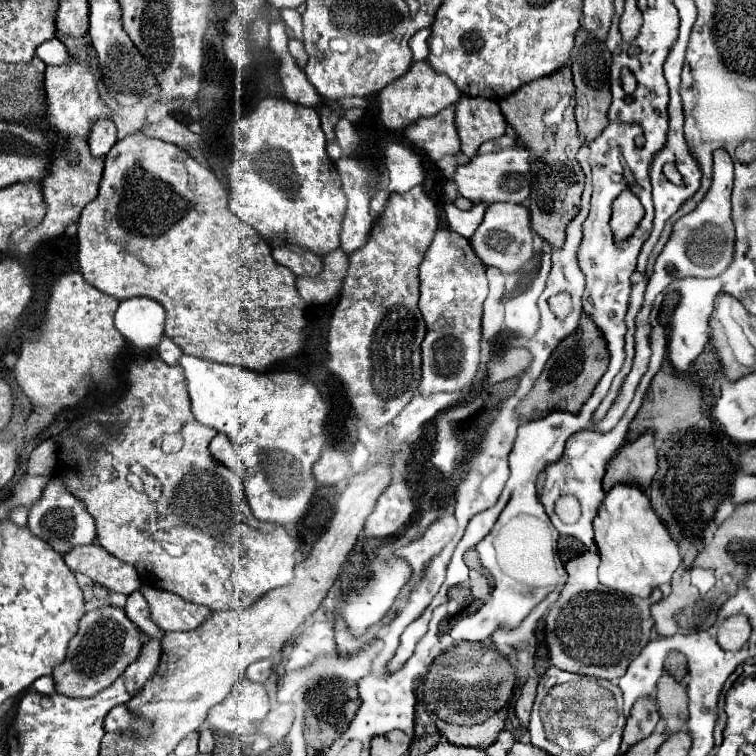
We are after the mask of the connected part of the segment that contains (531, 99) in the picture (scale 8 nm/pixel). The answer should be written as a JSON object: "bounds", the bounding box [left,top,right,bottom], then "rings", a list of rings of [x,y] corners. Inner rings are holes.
{"bounds":[499,66,585,248],"rings":[[[563,66],[541,80],[533,80],[521,86],[521,90],[499,100],[499,108],[507,124],[517,132],[517,142],[529,150],[529,160],[533,162],[533,174],[531,174],[533,178],[531,178],[531,194],[529,194],[531,226],[541,238],[545,238],[555,248],[563,244],[565,226],[579,212],[579,200],[581,200],[583,180],[585,180],[585,174],[579,162],[575,160],[575,154],[583,146],[583,142],[577,138],[573,106],[565,110],[561,124],[555,124],[551,128],[543,124],[543,114],[549,108],[553,108],[559,102],[559,98],[565,94],[575,96],[575,86],[573,86],[569,66]]]}

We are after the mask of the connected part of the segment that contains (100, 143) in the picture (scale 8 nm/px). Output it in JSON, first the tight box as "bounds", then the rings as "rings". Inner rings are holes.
{"bounds":[89,120,117,156],"rings":[[[95,120],[91,130],[89,130],[89,148],[91,148],[91,154],[93,156],[105,156],[111,146],[117,142],[117,128],[111,120]]]}

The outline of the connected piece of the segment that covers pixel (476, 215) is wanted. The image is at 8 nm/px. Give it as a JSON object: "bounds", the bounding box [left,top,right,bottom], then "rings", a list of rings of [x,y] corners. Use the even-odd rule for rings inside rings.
{"bounds":[445,204,485,238],"rings":[[[445,204],[445,214],[447,214],[447,222],[449,222],[449,228],[465,238],[471,238],[473,232],[477,230],[477,226],[481,224],[483,220],[483,214],[485,214],[485,204],[475,204],[471,210],[467,212],[461,212],[457,206],[453,204]]]}

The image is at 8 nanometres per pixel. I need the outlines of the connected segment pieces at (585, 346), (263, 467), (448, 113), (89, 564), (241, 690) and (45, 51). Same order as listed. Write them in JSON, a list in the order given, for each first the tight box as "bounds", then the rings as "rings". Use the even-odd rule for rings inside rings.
[{"bounds":[517,316,609,422],"rings":[[[583,316],[579,320],[577,330],[571,336],[567,336],[555,348],[555,352],[551,354],[551,358],[547,360],[547,364],[543,368],[543,374],[537,378],[533,390],[517,406],[519,418],[529,422],[529,420],[537,420],[537,418],[547,416],[553,410],[579,412],[581,406],[593,394],[593,390],[595,390],[597,382],[601,380],[601,376],[605,374],[607,364],[609,364],[609,352],[605,348],[601,332],[593,324],[593,320],[589,320],[587,316]]]},{"bounds":[179,354,327,530],"rings":[[[183,354],[179,364],[185,370],[187,390],[191,396],[193,414],[201,424],[211,426],[213,430],[227,434],[233,440],[235,450],[245,464],[245,494],[251,506],[251,512],[263,522],[275,522],[289,530],[295,530],[297,520],[309,508],[309,502],[315,492],[315,480],[311,466],[321,456],[325,436],[323,422],[327,416],[327,406],[316,386],[304,375],[292,370],[272,369],[266,372],[253,372],[239,366],[217,364],[211,360],[201,360],[197,356]]]},{"bounds":[405,106,459,162],"rings":[[[449,106],[431,118],[423,118],[407,126],[405,136],[433,162],[439,162],[441,156],[459,152],[459,136],[453,116],[453,106]]]},{"bounds":[63,542,141,594],"rings":[[[95,542],[89,546],[75,546],[63,558],[73,572],[87,574],[93,582],[109,588],[111,592],[131,594],[141,588],[137,570],[131,564],[111,556]]]},{"bounds":[207,678,269,734],"rings":[[[243,678],[233,686],[225,702],[213,706],[207,714],[207,722],[213,730],[231,734],[251,734],[253,720],[263,718],[269,712],[269,696],[263,684]]]},{"bounds":[37,38,69,66],"rings":[[[51,38],[37,46],[37,56],[47,66],[65,66],[65,62],[69,62],[69,48],[59,38]]]}]

